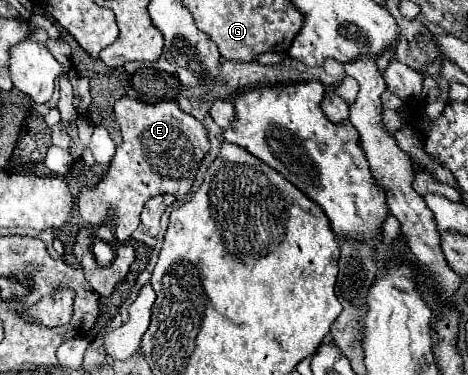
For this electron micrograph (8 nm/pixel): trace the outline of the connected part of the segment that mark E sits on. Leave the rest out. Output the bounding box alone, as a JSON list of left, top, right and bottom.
[78,96,208,242]

